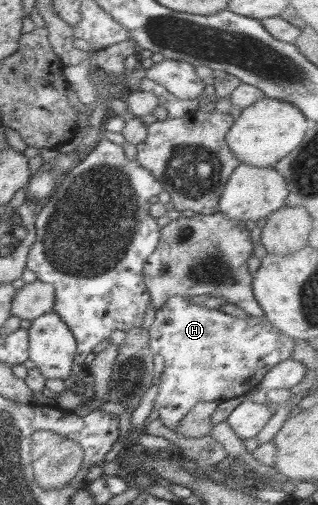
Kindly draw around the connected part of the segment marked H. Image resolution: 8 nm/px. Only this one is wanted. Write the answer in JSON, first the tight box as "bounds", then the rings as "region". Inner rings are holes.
{"bounds":[149,296,295,432],"region":[[[171,296],[167,304],[156,310],[151,328],[149,346],[152,352],[163,356],[164,368],[160,375],[159,392],[153,402],[153,409],[159,412],[163,424],[177,432],[181,419],[201,402],[217,402],[218,404],[244,396],[259,388],[265,373],[281,361],[291,359],[295,340],[284,336],[264,317],[249,317],[245,320],[235,318],[221,312],[221,309],[209,309],[202,305],[191,304],[185,296]]]}

